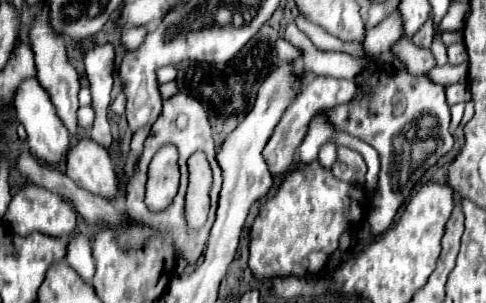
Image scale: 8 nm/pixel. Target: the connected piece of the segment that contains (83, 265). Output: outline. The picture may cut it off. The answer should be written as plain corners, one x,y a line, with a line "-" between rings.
76,235
68,241
66,263
84,281
92,281
92,277
94,277
94,257
92,257
92,249
90,249
90,239
86,235

